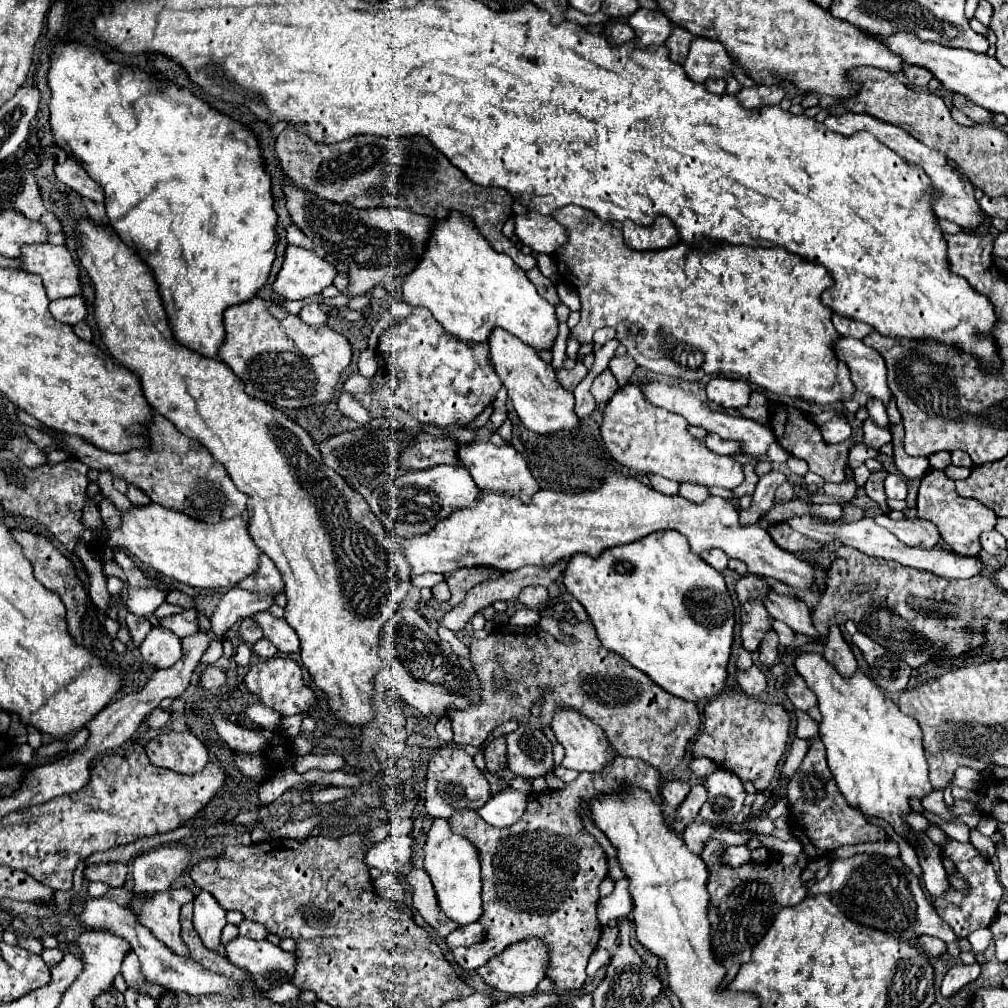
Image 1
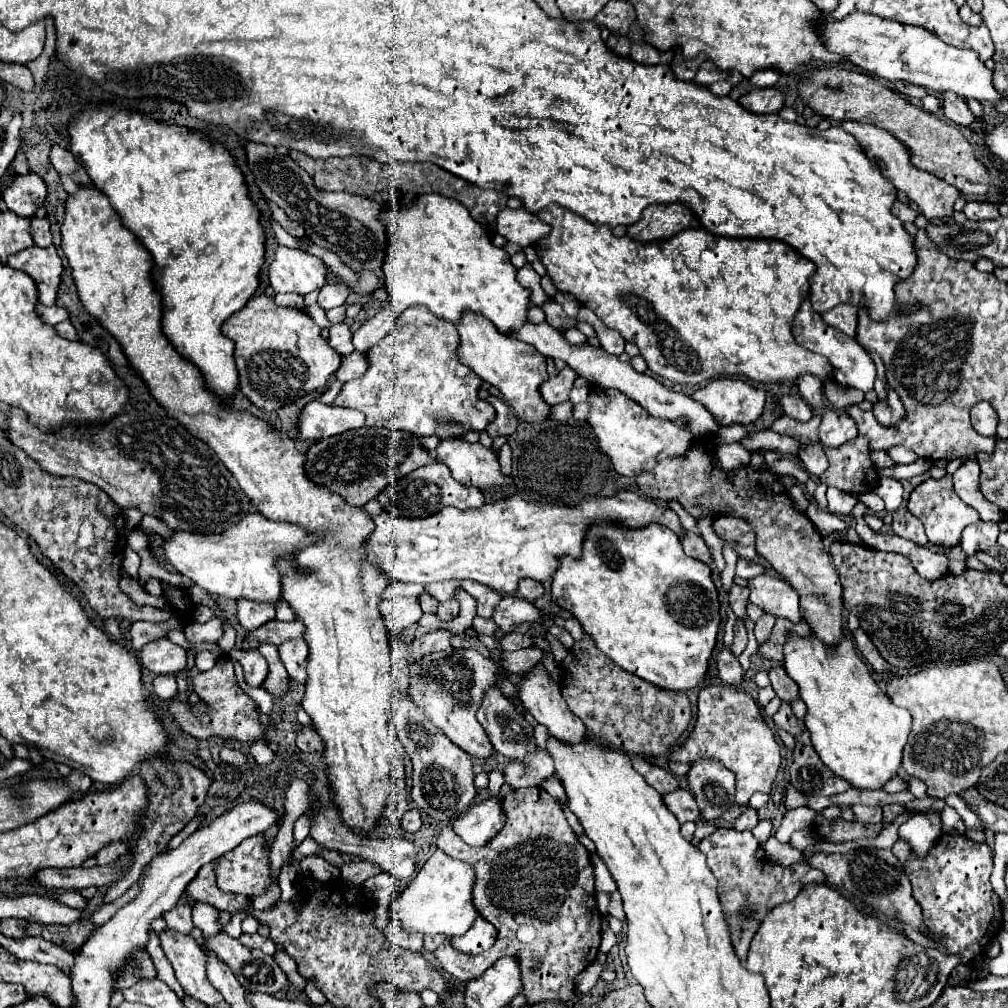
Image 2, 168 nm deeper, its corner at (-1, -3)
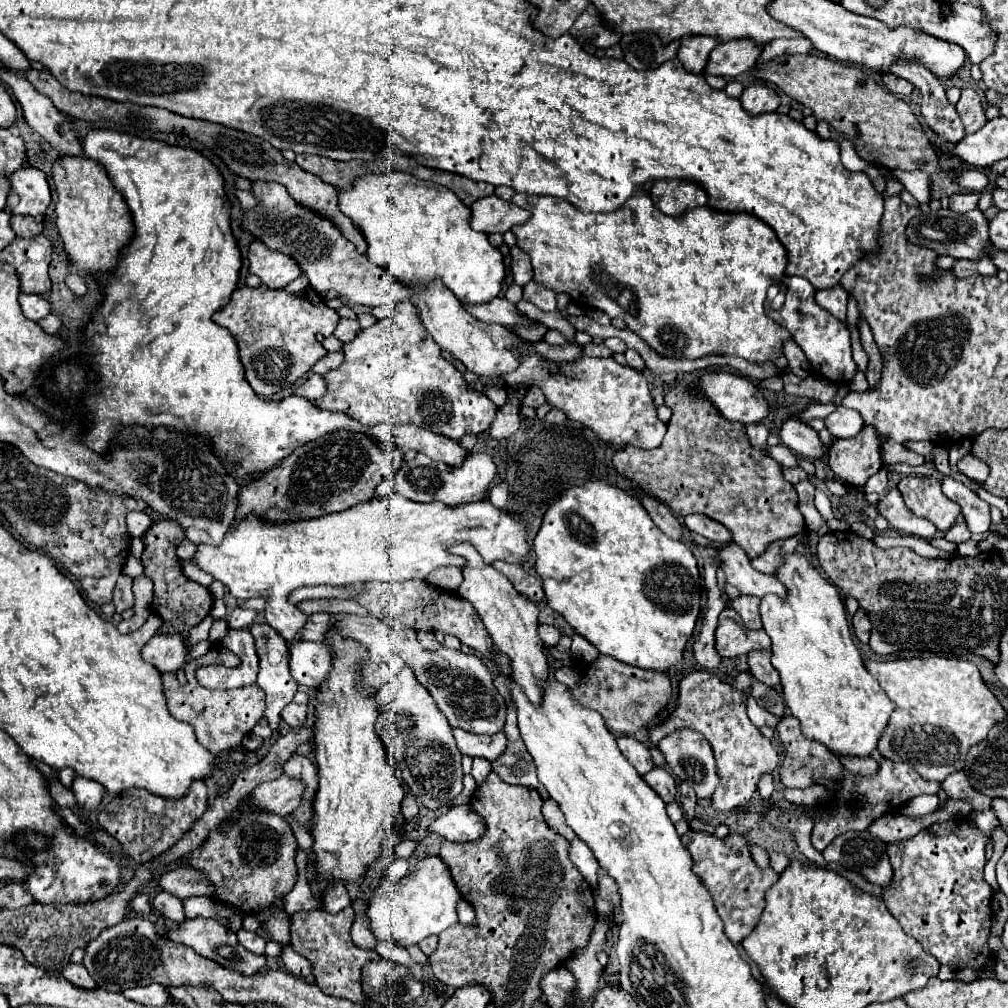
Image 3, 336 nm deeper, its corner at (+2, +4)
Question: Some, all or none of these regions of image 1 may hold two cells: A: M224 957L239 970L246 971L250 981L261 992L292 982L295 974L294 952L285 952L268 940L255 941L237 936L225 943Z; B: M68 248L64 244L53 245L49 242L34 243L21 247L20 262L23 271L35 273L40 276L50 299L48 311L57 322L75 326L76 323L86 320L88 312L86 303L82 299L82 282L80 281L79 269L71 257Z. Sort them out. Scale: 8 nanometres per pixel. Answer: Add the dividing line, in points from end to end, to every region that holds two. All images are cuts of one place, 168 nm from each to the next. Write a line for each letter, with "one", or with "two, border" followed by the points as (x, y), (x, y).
A: one
B: two, border (80, 296), (67, 296), (50, 301)

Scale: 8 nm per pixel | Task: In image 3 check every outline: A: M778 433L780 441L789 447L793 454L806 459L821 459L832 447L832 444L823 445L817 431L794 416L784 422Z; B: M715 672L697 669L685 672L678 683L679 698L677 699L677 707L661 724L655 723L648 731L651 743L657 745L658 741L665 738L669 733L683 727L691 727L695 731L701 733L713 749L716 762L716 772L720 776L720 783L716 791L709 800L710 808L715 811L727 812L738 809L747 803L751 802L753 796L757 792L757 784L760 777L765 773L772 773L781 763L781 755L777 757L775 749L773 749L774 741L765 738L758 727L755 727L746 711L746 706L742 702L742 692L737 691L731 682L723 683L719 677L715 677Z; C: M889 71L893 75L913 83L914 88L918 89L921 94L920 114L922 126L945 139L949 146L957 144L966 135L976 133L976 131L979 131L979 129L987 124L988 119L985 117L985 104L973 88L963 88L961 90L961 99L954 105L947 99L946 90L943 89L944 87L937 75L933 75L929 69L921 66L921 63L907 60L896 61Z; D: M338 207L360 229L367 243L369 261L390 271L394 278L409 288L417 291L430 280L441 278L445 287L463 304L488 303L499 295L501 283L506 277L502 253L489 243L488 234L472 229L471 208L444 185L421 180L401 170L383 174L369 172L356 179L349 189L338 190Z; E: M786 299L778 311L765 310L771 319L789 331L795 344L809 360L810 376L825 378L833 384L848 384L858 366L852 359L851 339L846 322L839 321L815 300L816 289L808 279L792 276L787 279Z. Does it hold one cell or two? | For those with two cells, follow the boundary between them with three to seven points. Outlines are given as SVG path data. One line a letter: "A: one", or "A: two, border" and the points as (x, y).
A: one
B: one
C: two, border (956, 105), (956, 113), (966, 134)
D: one
E: one

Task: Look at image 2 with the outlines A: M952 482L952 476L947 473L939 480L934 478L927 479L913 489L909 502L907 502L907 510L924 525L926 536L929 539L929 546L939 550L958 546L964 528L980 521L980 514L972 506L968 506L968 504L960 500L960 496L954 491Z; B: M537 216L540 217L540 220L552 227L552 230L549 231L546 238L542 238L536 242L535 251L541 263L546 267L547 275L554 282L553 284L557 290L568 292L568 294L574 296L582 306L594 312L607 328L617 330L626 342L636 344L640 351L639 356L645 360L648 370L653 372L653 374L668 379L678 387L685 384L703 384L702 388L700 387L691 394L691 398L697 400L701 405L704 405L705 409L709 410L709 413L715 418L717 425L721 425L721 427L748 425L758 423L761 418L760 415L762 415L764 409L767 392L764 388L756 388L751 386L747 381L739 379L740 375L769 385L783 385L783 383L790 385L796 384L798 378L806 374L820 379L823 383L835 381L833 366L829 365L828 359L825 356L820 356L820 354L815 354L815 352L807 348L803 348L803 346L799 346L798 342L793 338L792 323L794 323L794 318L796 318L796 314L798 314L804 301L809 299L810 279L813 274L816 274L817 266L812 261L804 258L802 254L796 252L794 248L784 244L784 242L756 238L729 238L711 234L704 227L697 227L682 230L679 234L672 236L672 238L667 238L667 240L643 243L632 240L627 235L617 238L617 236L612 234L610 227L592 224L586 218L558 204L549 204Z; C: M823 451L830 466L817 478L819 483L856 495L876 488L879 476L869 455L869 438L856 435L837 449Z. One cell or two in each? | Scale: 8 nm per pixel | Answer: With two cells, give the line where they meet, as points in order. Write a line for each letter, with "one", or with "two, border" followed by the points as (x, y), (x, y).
A: one
B: two, border (738, 377), (717, 376), (703, 384)
C: one

